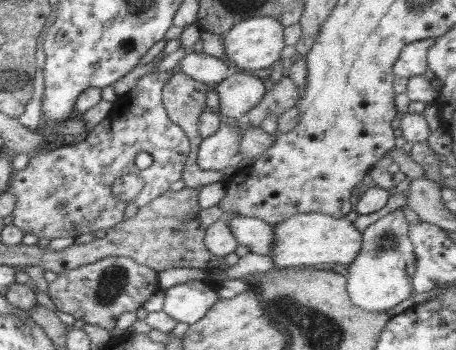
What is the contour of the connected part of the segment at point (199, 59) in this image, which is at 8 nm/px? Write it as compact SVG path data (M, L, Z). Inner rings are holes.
M194 50L183 56L178 66L183 74L208 86L220 83L230 75L227 65L221 59Z

